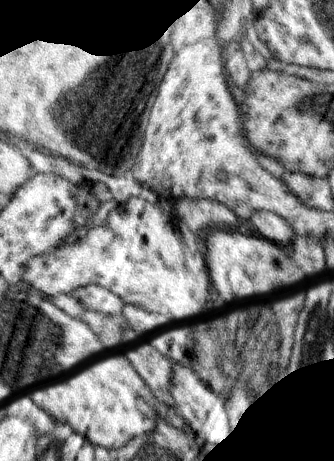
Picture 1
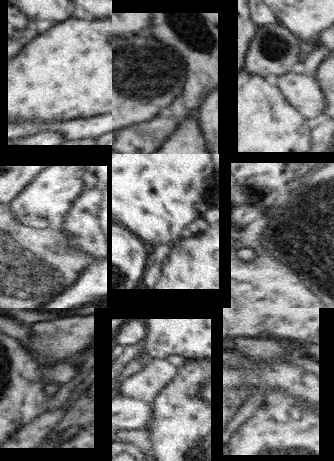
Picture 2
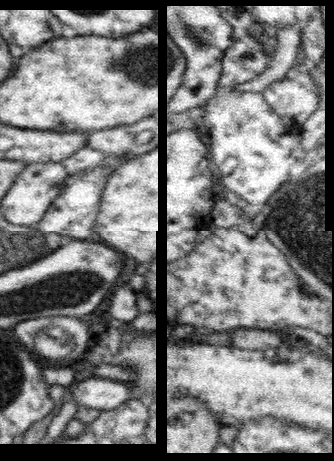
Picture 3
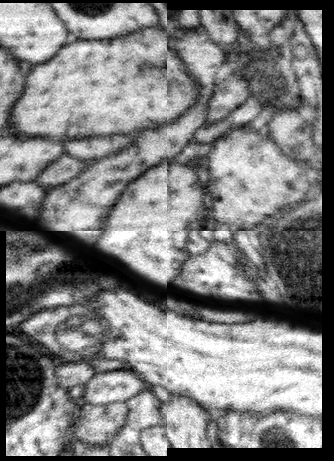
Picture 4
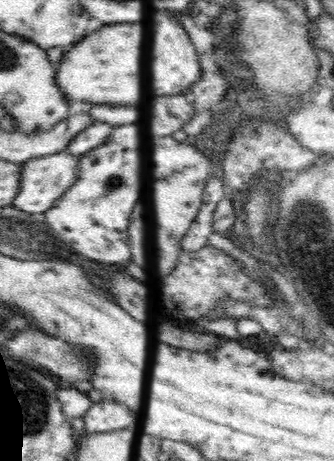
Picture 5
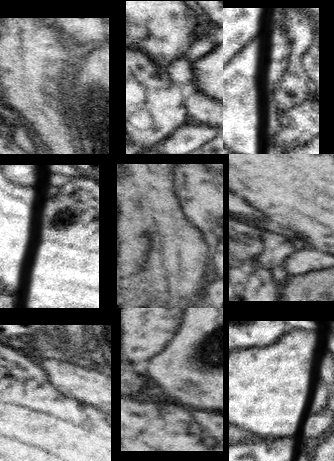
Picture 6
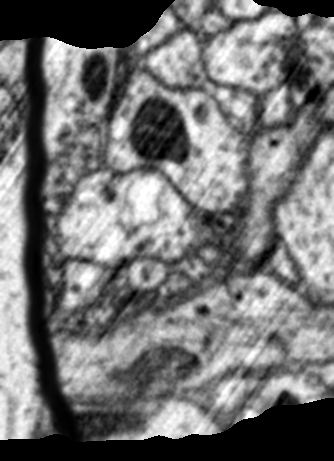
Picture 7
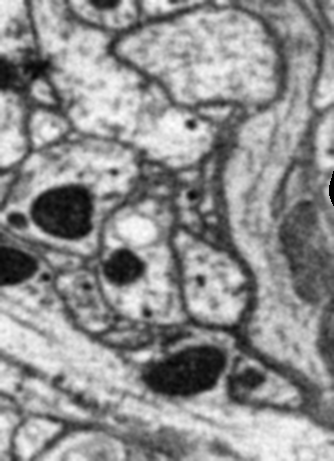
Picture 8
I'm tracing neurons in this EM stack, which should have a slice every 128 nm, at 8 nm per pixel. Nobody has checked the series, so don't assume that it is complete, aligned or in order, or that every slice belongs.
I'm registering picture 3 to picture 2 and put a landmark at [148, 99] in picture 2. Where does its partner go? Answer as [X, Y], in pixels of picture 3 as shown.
[144, 97]

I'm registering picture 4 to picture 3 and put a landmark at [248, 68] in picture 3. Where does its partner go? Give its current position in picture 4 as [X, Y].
[240, 90]

